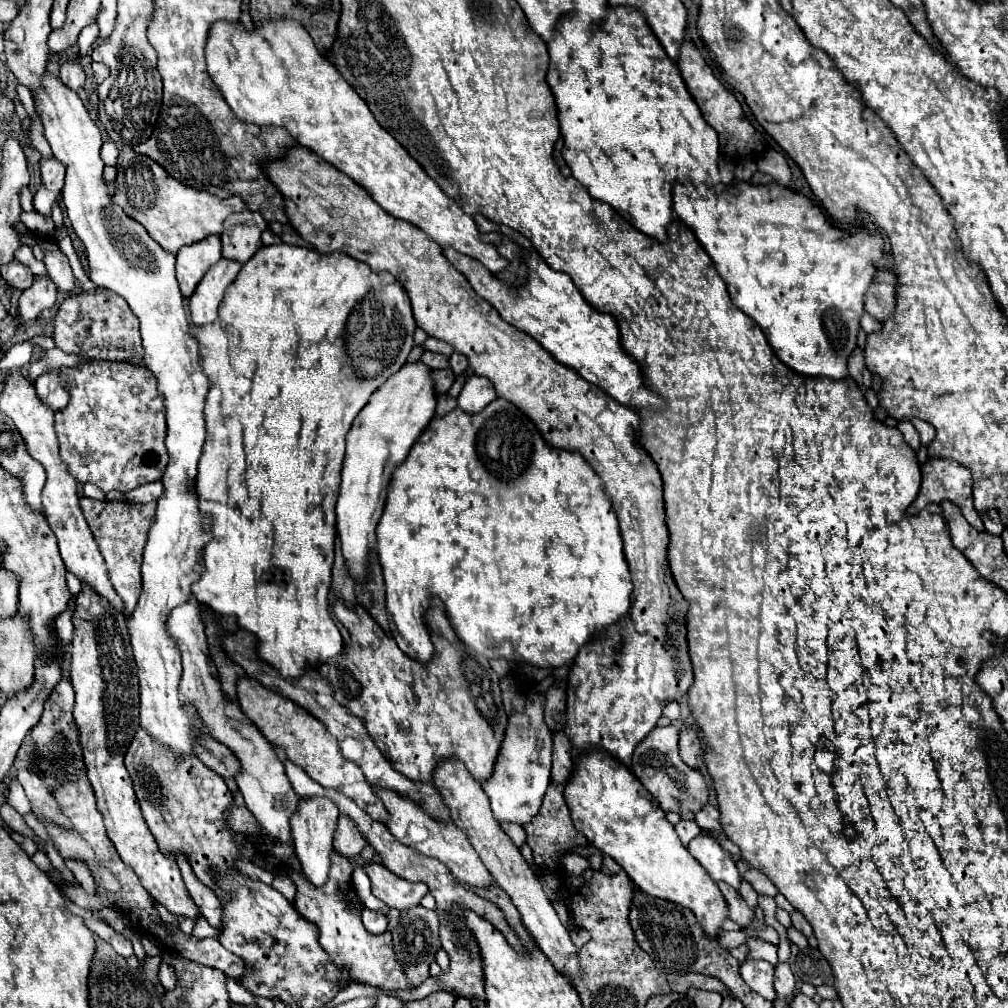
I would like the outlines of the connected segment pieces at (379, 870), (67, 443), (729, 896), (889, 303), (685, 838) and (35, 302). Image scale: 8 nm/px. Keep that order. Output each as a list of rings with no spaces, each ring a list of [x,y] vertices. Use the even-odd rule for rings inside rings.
[[[367,863],[365,871],[371,879],[373,895],[393,909],[399,909],[399,911],[411,909],[419,905],[421,899],[429,893],[425,883],[413,883],[413,881],[395,877],[381,863]]]
[[[91,361],[81,367],[63,369],[61,373],[71,393],[65,409],[55,413],[55,431],[61,443],[61,459],[69,465],[69,471],[79,483],[95,483],[105,493],[129,491],[149,481],[161,479],[167,467],[169,453],[165,449],[165,397],[157,391],[157,379],[147,367],[135,367],[131,363]]]
[[[719,881],[717,885],[719,885],[723,897],[727,899],[727,905],[729,905],[729,919],[733,919],[735,923],[739,923],[741,927],[751,925],[755,913],[753,913],[753,909],[749,909],[749,905],[743,901],[743,897],[737,893],[737,889],[731,887],[731,885],[727,885],[727,883],[723,883],[723,881]]]
[[[879,271],[879,279],[871,285],[871,291],[867,293],[867,305],[865,311],[875,317],[879,323],[885,323],[895,313],[895,295],[897,295],[897,277],[893,271]]]
[[[681,819],[677,825],[675,825],[675,831],[681,839],[683,845],[687,845],[691,839],[695,839],[697,835],[701,835],[701,829],[699,825],[693,821],[693,819]]]
[[[35,277],[31,289],[23,291],[19,297],[19,317],[23,327],[31,327],[39,313],[45,307],[53,307],[57,297],[57,289],[49,277]]]

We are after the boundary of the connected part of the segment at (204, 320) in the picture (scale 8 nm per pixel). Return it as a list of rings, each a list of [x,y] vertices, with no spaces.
[[[221,259],[211,269],[211,273],[207,273],[203,277],[203,283],[199,283],[199,289],[195,289],[195,295],[191,295],[191,299],[189,299],[189,313],[191,313],[191,321],[195,325],[203,327],[217,319],[225,289],[233,283],[233,279],[237,277],[239,271],[241,271],[239,263]]]

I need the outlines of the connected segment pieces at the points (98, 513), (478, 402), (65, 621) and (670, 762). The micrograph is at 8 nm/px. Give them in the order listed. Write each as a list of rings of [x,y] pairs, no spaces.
[[[81,497],[81,509],[83,515],[101,547],[101,553],[105,557],[111,583],[115,591],[121,595],[125,603],[125,611],[131,613],[135,609],[135,603],[139,599],[141,591],[141,555],[147,541],[147,527],[151,525],[151,519],[155,517],[157,503],[145,503],[137,505],[131,501],[97,501],[89,497]]]
[[[469,375],[457,397],[457,407],[465,413],[481,413],[495,399],[493,385],[479,375]]]
[[[69,609],[63,615],[59,615],[59,619],[55,619],[55,631],[59,631],[59,637],[63,641],[61,651],[65,651],[65,645],[71,641],[71,635],[73,635],[73,623],[71,623],[71,611]]]
[[[675,725],[655,727],[633,753],[633,773],[643,787],[653,795],[663,811],[677,811],[681,815],[701,811],[709,801],[709,791],[701,771],[687,767],[679,755],[679,729]]]

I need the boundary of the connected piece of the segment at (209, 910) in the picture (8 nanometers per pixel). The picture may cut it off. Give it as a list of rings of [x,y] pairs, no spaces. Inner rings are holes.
[[[183,857],[177,859],[179,863],[179,869],[181,869],[181,875],[187,883],[187,889],[193,897],[193,901],[197,903],[201,915],[217,929],[221,929],[221,923],[223,923],[223,915],[221,915],[221,905],[219,905],[219,899],[215,897],[215,893],[207,887],[203,887],[203,883],[199,883],[199,879],[195,879],[195,875],[191,875],[191,867],[187,867],[187,861]]]

